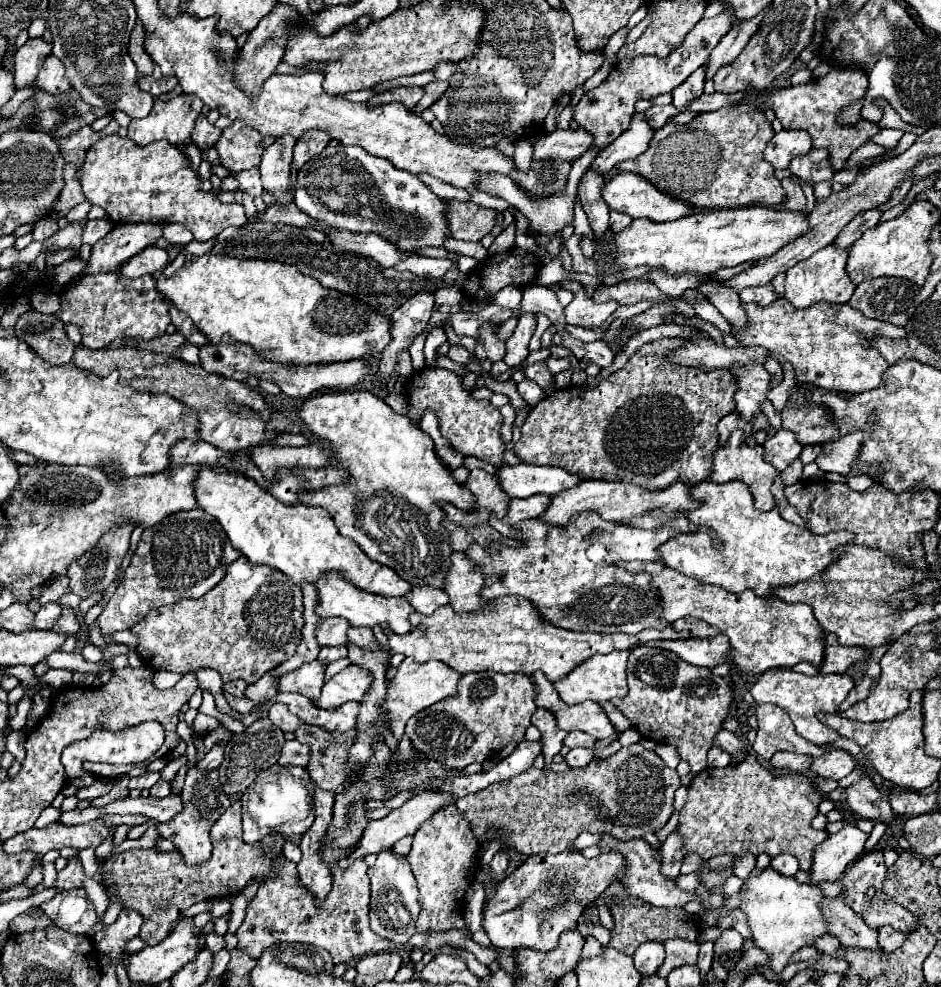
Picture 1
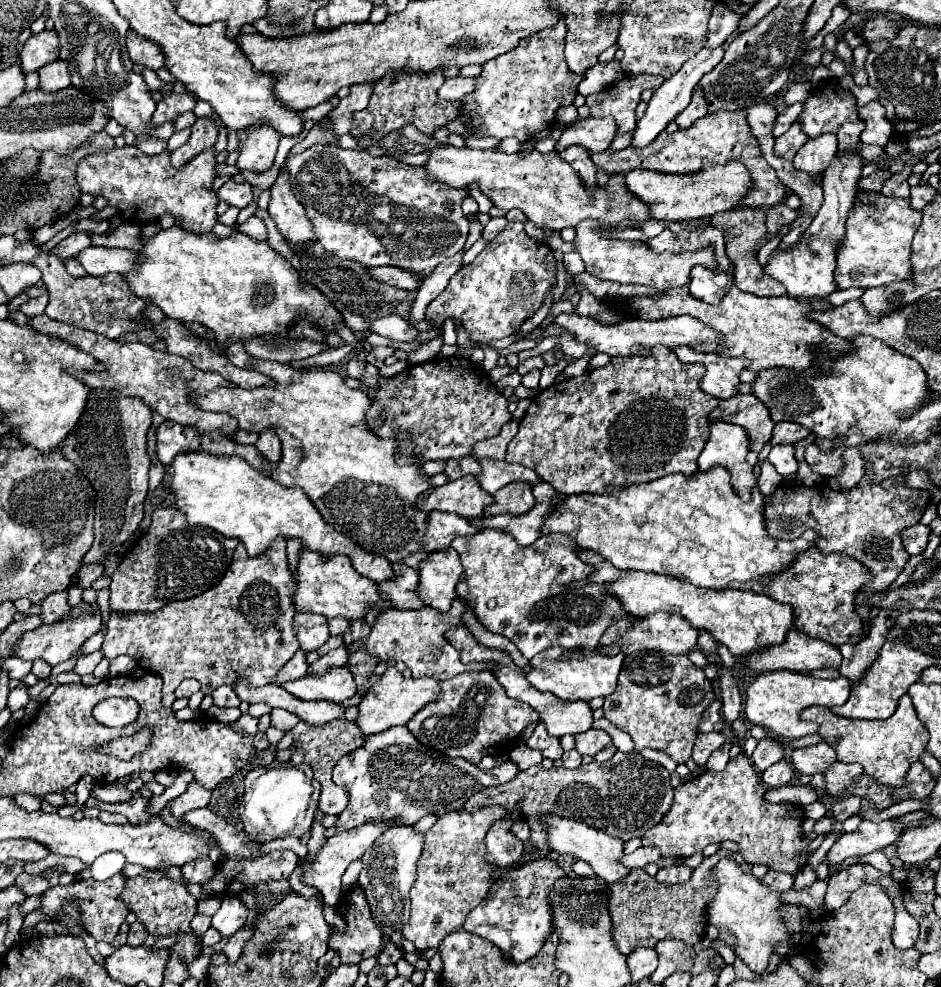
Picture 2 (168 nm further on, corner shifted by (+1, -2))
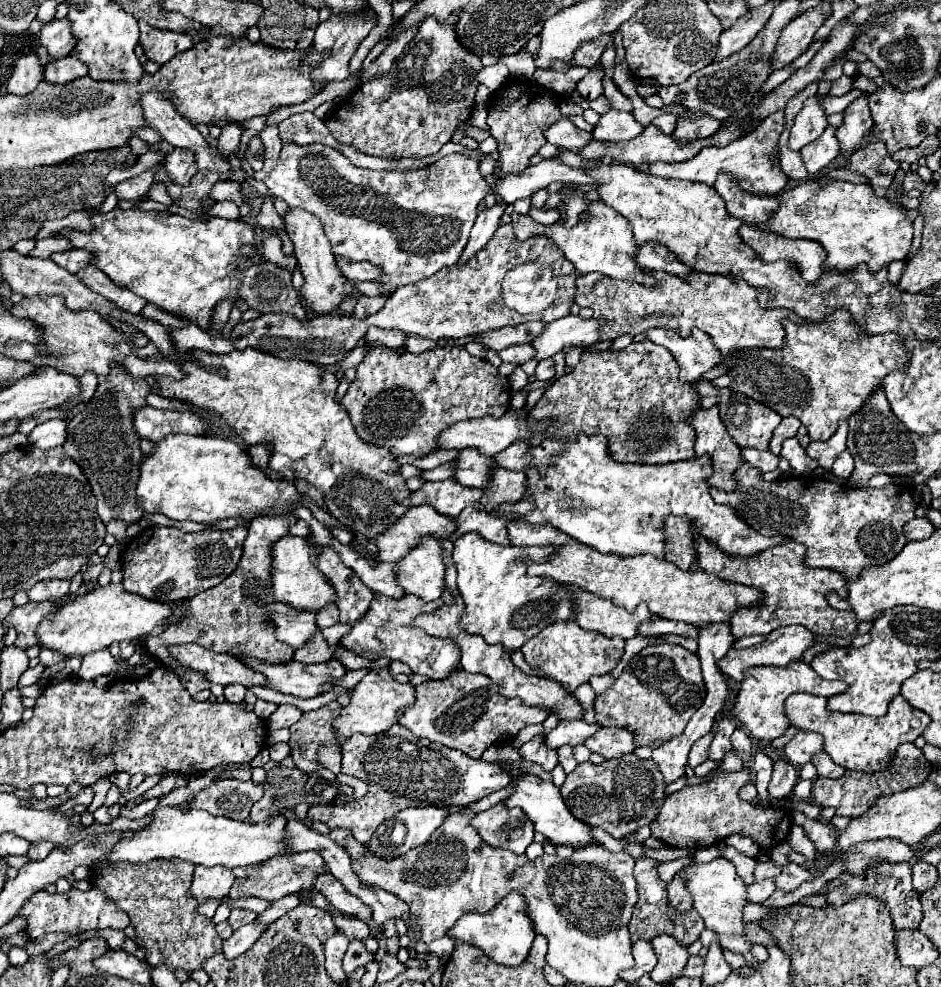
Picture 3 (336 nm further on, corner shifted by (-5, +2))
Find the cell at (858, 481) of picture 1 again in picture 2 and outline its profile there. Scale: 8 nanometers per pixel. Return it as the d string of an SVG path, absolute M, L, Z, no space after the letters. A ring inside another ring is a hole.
M856 448L854 450L846 450L844 468L836 476L838 484L848 490L848 488L854 488L862 476L864 476L864 462L860 460L860 452Z

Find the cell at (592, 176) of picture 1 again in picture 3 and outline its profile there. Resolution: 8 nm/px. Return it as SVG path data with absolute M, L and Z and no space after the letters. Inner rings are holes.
M570 120L552 122L548 128L544 128L544 136L550 144L554 144L558 148L572 150L572 152L578 152L580 148L584 148L592 140L592 134L582 132Z

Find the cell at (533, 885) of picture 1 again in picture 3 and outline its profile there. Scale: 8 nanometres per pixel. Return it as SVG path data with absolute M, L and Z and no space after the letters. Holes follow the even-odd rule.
M512 892L510 896L506 896L506 900L502 900L502 904L498 904L498 908L494 908L494 912L462 916L462 920L458 920L454 928L450 928L448 936L480 948L490 960L498 964L518 966L526 960L536 934L530 924L530 918L526 916L526 904L522 904L522 896Z

